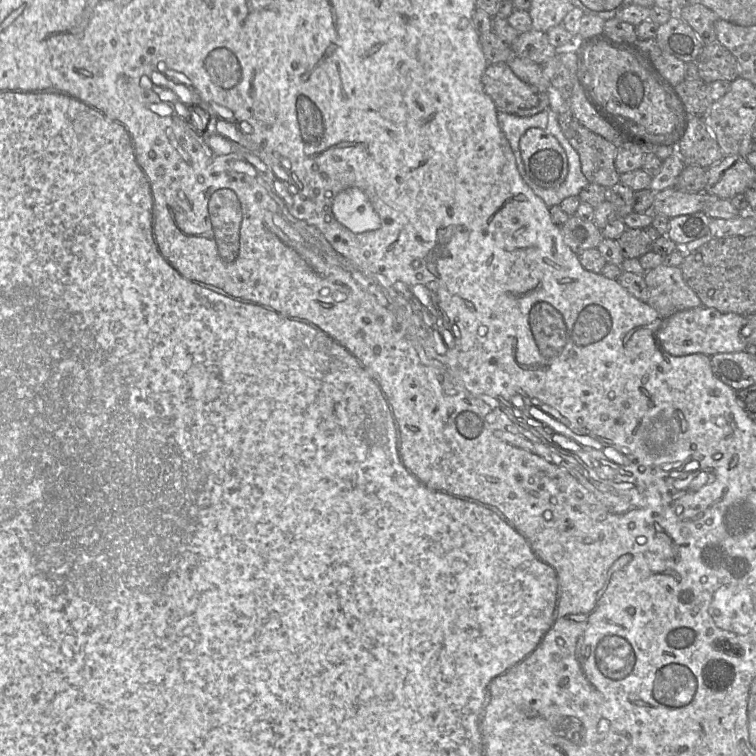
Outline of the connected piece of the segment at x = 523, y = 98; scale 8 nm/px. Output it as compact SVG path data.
M507 63L488 64L481 80L497 111L527 117L549 108L547 93L522 81Z

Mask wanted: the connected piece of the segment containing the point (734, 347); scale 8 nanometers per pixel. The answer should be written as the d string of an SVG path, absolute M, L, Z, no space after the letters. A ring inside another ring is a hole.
M699 306L679 311L667 319L657 331L657 339L663 349L672 356L701 353L713 356L720 353L745 351L748 344L741 337L746 315L723 313L714 308Z

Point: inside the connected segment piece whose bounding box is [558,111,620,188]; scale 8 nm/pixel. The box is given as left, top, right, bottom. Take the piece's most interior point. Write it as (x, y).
(597, 155)

